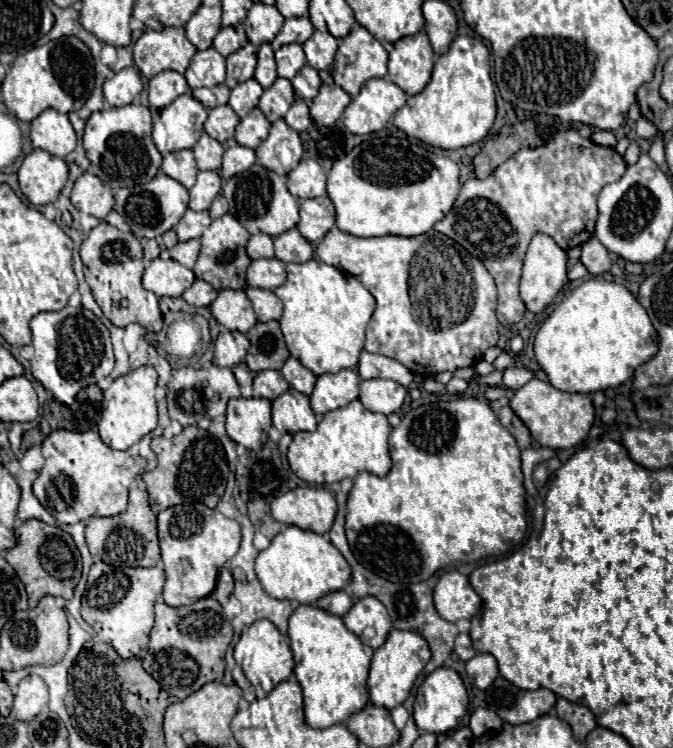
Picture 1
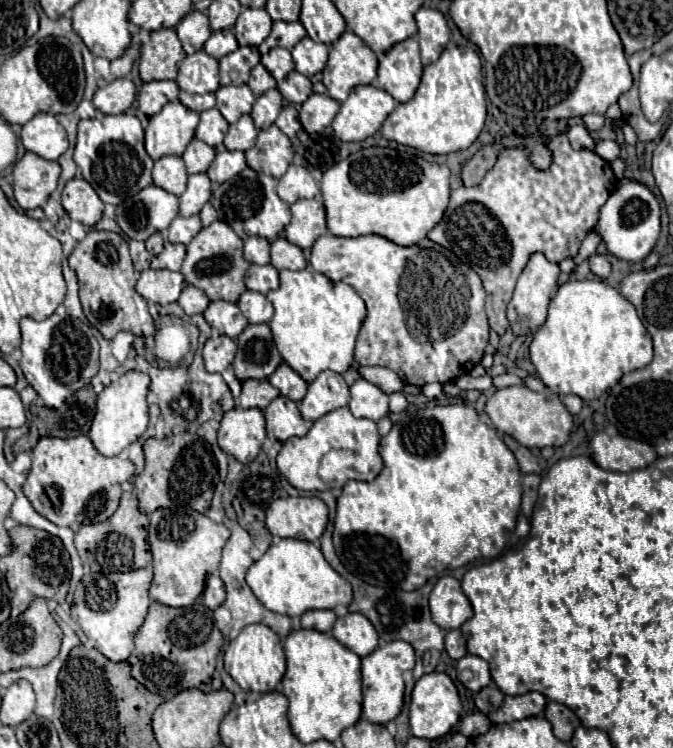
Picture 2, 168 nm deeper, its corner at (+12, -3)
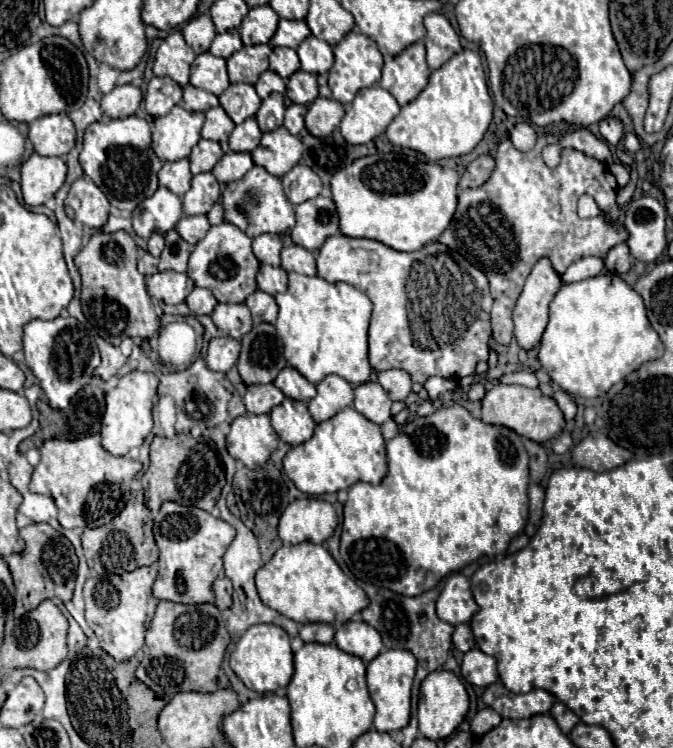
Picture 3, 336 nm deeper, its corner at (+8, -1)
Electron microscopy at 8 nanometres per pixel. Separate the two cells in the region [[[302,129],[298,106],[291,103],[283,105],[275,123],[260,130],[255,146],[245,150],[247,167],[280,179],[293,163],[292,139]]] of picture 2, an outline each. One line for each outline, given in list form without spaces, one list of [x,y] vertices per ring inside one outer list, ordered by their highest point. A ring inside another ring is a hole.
[[[286,103],[283,105],[278,119],[275,120],[276,126],[280,128],[281,133],[289,136],[289,139],[297,136],[297,133],[303,129],[299,121],[299,109],[297,105]]]
[[[276,123],[258,132],[256,144],[245,150],[247,167],[274,179],[285,174],[289,164],[293,163],[293,143],[289,136],[281,133]]]

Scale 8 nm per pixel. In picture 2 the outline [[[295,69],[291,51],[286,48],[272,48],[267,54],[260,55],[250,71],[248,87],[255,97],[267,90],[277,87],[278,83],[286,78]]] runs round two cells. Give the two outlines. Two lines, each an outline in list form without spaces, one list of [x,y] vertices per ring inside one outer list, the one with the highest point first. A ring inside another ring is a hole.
[[[272,48],[267,54],[260,55],[259,61],[274,77],[277,83],[286,78],[295,69],[291,51],[286,48]]]
[[[258,61],[250,71],[247,85],[250,87],[250,90],[252,90],[254,96],[258,97],[260,94],[267,92],[267,90],[277,87],[278,83],[274,80],[274,77],[270,75],[268,70],[266,70],[266,67]]]

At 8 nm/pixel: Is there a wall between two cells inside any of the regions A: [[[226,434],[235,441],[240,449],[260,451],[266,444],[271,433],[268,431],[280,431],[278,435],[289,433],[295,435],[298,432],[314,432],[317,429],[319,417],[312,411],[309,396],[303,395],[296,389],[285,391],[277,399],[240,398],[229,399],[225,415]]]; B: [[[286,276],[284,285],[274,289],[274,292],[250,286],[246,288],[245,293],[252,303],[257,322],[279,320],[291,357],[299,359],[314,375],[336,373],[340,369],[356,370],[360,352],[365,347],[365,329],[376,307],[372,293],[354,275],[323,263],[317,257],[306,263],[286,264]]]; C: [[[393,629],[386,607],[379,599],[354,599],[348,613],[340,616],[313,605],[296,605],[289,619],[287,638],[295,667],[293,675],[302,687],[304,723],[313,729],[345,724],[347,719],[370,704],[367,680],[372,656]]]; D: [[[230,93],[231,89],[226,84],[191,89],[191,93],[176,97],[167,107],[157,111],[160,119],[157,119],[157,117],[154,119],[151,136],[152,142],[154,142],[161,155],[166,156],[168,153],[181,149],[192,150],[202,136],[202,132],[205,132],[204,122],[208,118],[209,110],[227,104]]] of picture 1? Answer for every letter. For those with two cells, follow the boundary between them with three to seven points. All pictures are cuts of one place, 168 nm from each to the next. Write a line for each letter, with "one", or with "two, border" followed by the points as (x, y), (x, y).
A: two, border (271, 401), (270, 413), (273, 428)
B: two, border (272, 292), (282, 304), (279, 319)
C: two, border (342, 618), (343, 624), (373, 650)
D: two, border (190, 94), (199, 101), (208, 110)

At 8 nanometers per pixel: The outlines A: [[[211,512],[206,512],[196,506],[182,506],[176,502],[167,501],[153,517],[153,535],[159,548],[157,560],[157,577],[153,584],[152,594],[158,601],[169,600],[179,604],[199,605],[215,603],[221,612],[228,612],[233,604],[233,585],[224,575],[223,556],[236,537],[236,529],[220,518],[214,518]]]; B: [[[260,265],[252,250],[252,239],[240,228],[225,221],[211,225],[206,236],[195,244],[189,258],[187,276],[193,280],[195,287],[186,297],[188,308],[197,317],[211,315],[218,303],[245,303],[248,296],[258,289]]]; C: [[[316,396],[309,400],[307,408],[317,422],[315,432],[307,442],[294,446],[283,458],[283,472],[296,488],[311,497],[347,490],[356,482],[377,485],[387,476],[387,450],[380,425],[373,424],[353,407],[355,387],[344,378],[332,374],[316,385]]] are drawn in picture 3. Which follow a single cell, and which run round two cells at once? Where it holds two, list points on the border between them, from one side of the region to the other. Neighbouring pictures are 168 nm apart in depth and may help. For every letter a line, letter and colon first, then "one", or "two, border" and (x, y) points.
A: two, border (223, 574), (212, 584), (215, 602)
B: two, border (195, 287), (205, 287), (218, 302)
C: two, border (352, 406), (348, 405), (328, 419), (317, 423)

